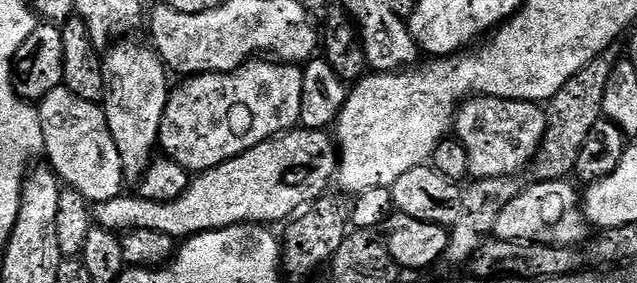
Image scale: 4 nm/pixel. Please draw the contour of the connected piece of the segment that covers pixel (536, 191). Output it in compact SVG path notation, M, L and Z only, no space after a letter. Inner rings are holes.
M571 180L536 181L500 209L494 230L502 241L537 241L547 245L576 245L590 237L581 194Z

